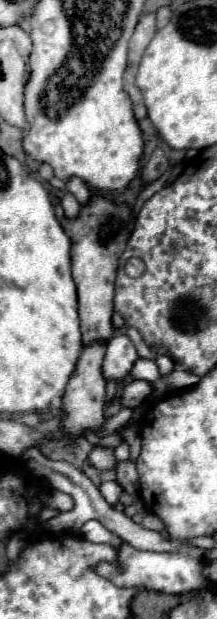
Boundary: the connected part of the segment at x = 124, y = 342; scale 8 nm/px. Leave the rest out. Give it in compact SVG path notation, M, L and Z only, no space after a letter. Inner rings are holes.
M113 335L109 339L109 347L105 353L103 363L103 375L107 381L121 381L137 361L135 345L127 335Z

